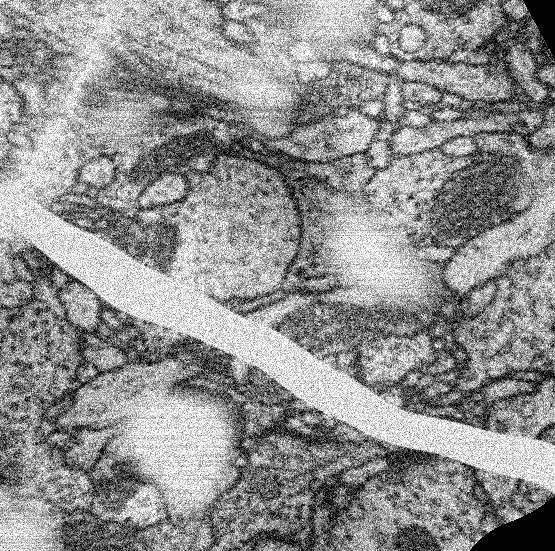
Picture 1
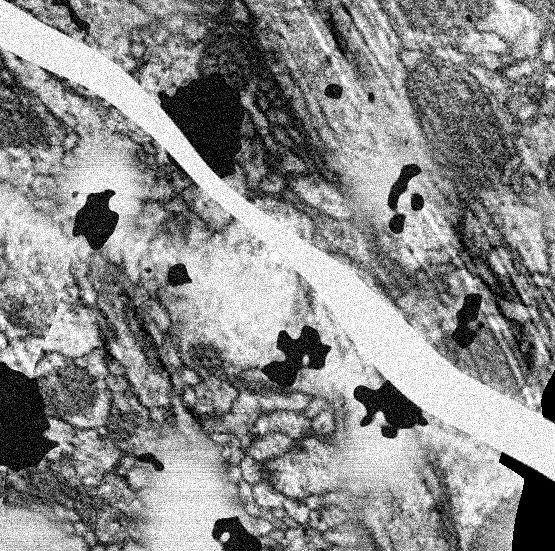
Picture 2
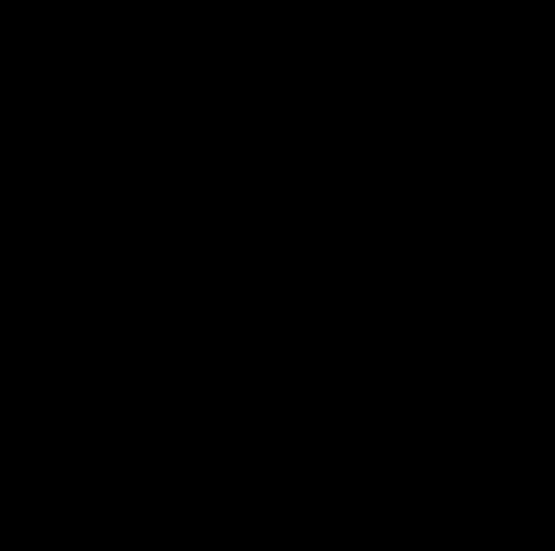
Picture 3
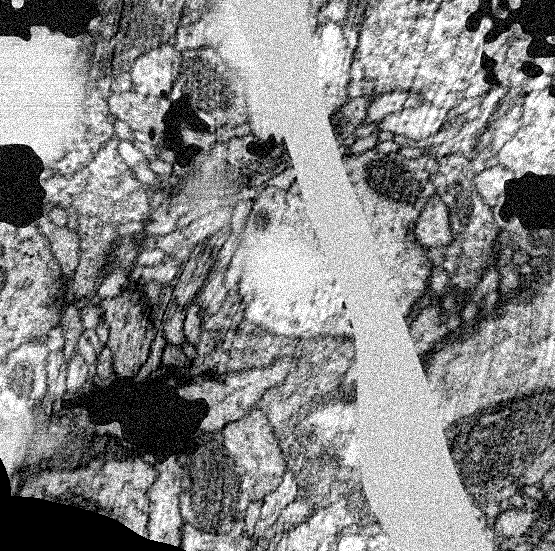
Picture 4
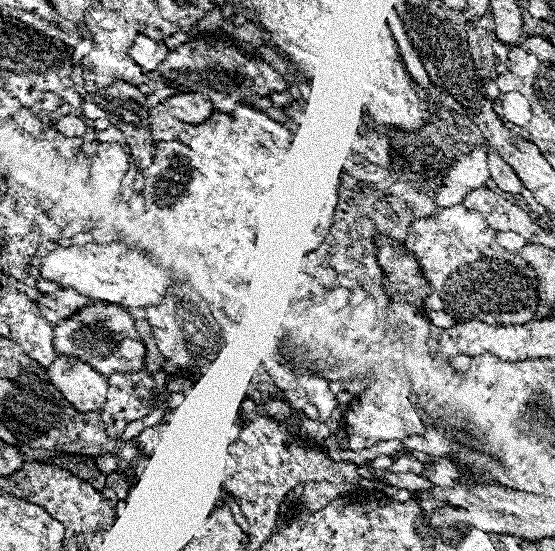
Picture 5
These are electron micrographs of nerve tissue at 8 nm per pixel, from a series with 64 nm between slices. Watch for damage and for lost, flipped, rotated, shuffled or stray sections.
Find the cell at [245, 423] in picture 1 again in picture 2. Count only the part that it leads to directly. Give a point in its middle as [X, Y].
[138, 343]

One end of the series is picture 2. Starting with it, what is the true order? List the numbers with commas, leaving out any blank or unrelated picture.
2, 4, 5, 1

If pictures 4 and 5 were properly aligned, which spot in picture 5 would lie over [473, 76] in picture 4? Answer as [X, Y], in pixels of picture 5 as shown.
[69, 136]

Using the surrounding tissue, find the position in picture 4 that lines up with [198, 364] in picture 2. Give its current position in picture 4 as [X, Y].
[253, 213]

